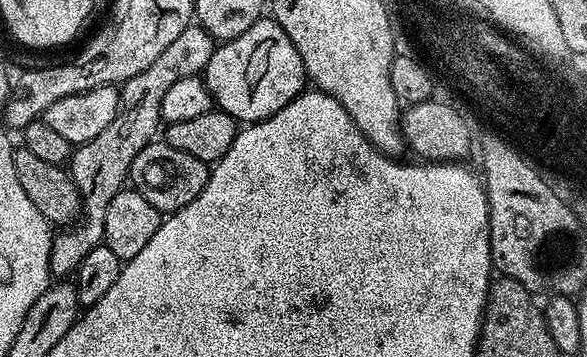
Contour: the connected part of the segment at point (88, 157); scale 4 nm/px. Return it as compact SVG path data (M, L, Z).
M190 26L143 70L143 74L135 74L126 84L120 85L121 101L119 110L115 114L115 122L107 125L103 134L95 134L91 142L76 145L71 159L67 164L67 171L73 177L75 186L81 195L81 211L83 215L62 234L54 235L51 246L49 270L54 277L69 278L76 273L78 266L95 250L95 246L105 238L105 215L107 206L111 206L111 198L119 194L125 187L131 170L131 162L135 162L135 154L147 145L154 143L153 136L162 127L161 107L163 94L179 82L179 78L191 78L204 73L207 62L211 58L215 41L204 28Z

